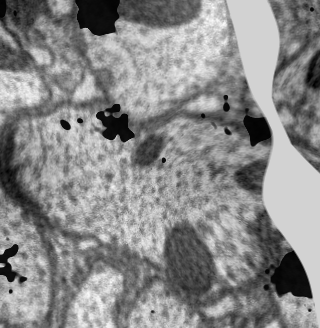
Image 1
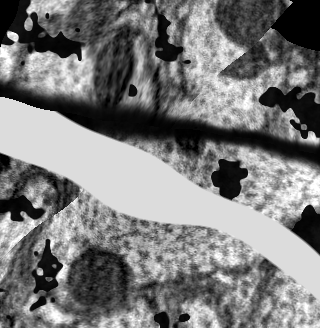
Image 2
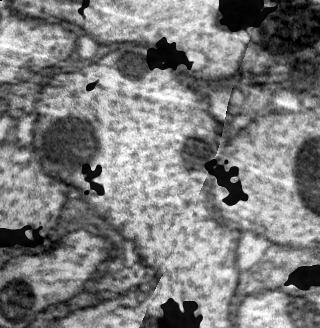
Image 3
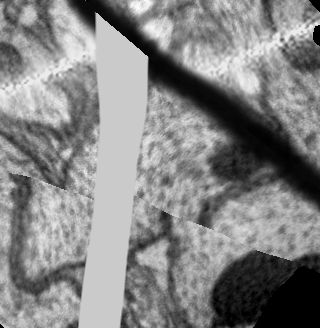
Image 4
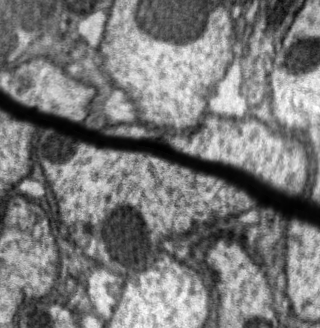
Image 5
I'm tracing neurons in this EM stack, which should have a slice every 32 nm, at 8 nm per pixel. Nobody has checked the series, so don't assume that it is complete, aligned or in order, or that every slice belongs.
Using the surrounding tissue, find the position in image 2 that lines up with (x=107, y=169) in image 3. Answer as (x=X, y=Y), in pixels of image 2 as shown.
(x=139, y=258)

